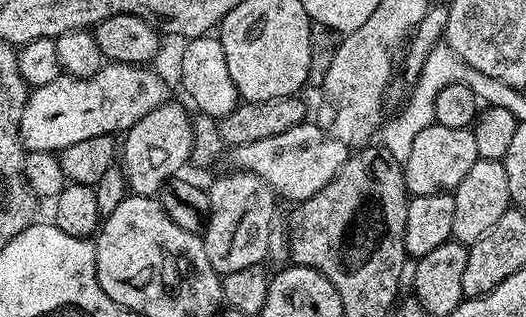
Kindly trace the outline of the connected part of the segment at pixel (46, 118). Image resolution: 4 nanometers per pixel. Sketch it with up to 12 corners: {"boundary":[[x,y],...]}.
{"boundary":[[105,63],[27,94],[24,150],[132,129],[168,101],[151,67]]}

